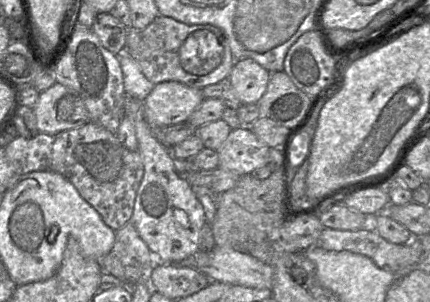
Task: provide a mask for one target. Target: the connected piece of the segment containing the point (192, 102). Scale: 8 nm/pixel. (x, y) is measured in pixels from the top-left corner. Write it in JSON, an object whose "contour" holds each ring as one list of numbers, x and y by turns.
{"contour":[[164,81,155,84,143,100,143,114,152,128,178,124,187,121,203,99,199,88,178,81]]}

